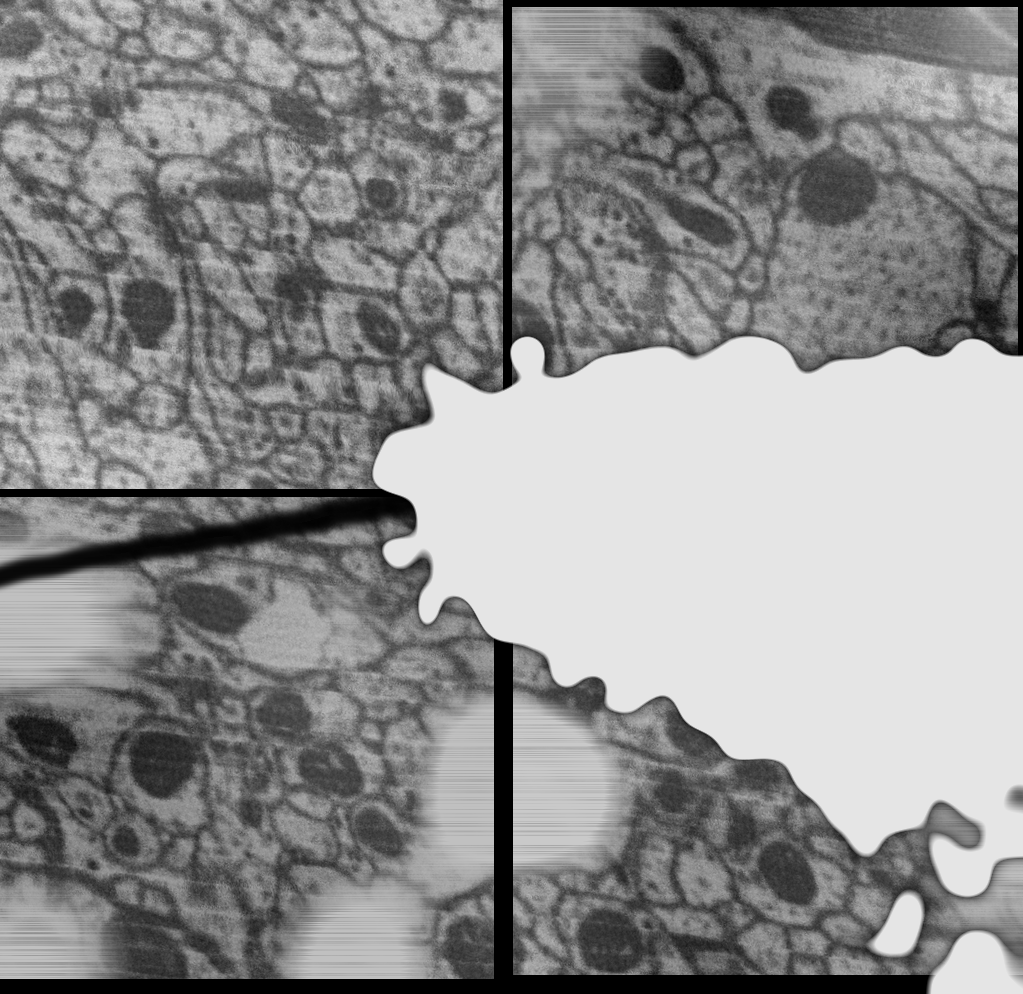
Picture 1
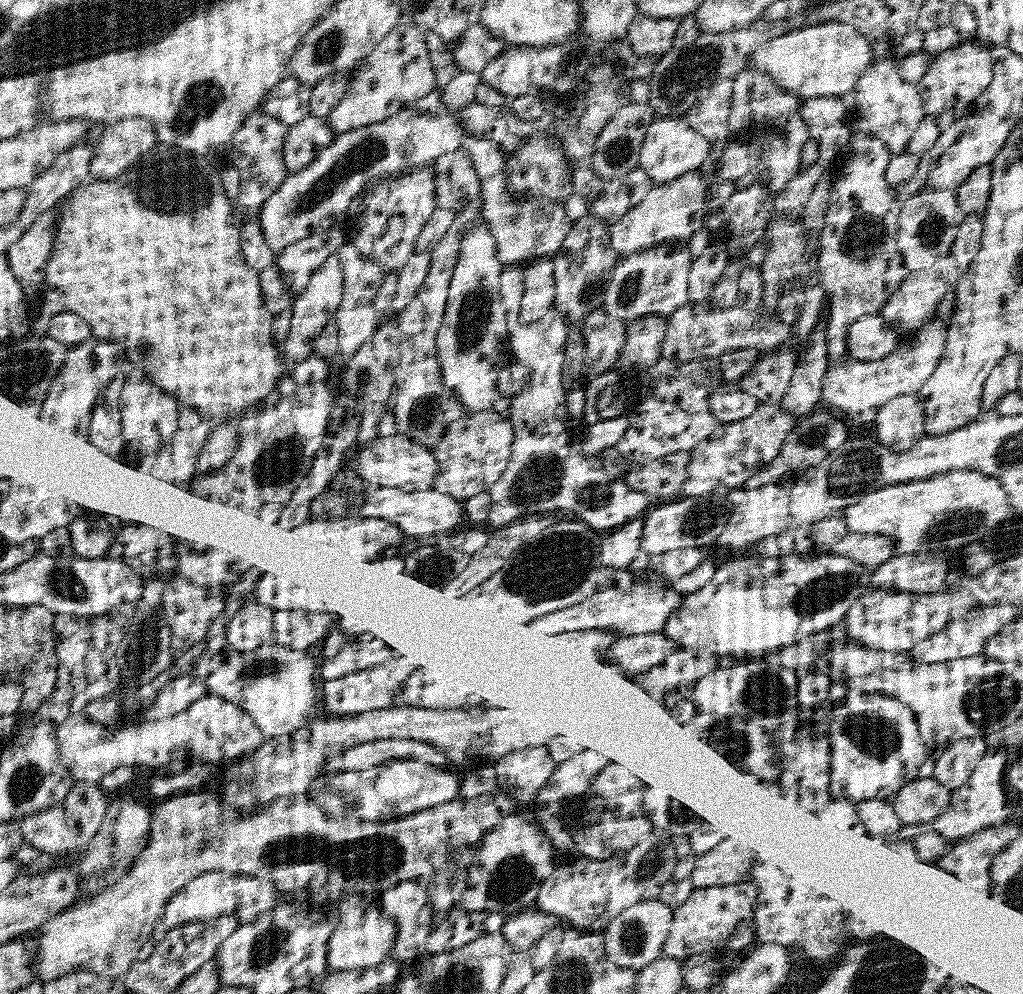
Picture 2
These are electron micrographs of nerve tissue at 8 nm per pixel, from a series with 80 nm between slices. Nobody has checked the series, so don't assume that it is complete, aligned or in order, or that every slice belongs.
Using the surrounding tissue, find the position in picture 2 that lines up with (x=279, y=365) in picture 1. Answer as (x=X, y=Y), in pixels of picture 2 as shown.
(x=733, y=309)

